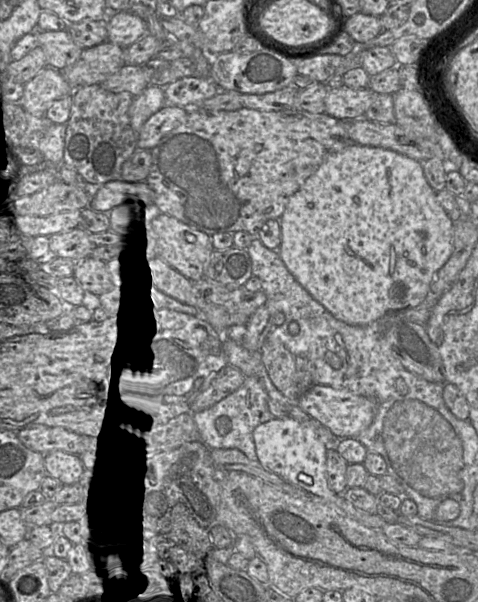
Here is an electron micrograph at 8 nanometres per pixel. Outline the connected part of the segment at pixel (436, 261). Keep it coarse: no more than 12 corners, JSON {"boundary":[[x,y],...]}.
{"boundary":[[329,153],[279,219],[336,319],[423,303],[454,222],[421,163]]}

